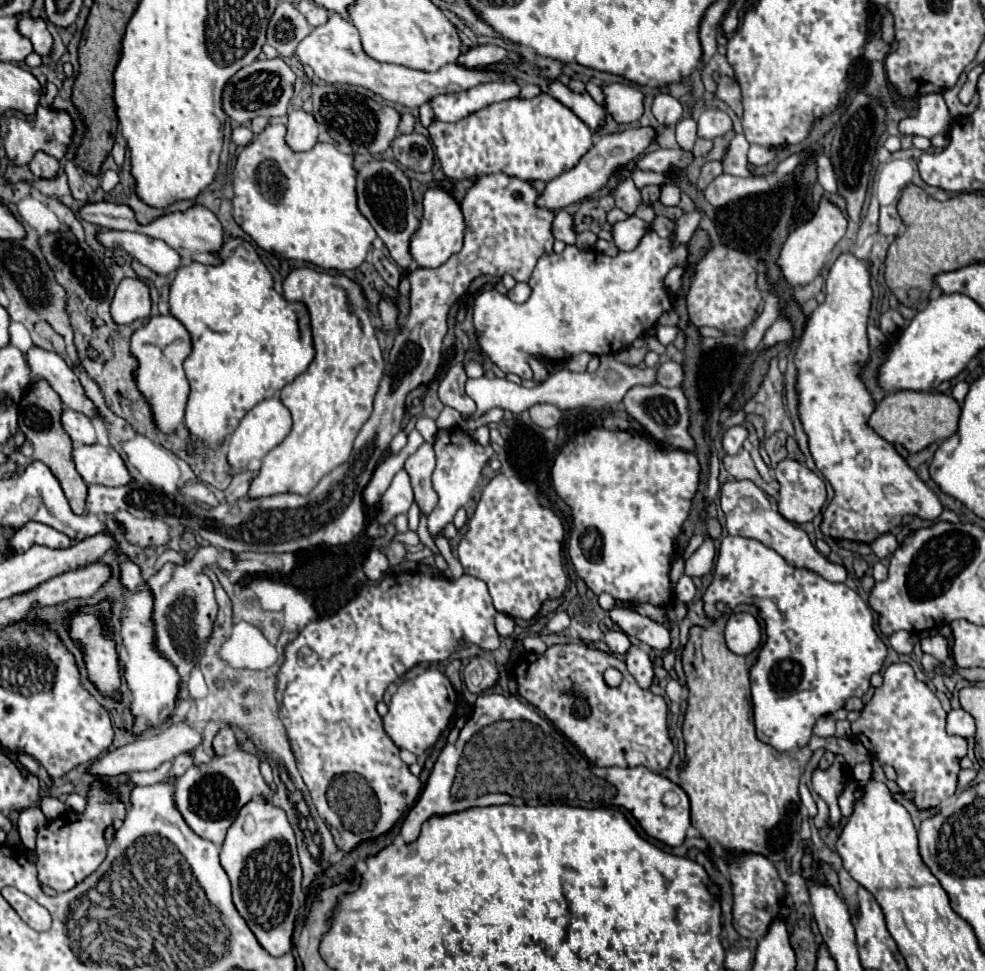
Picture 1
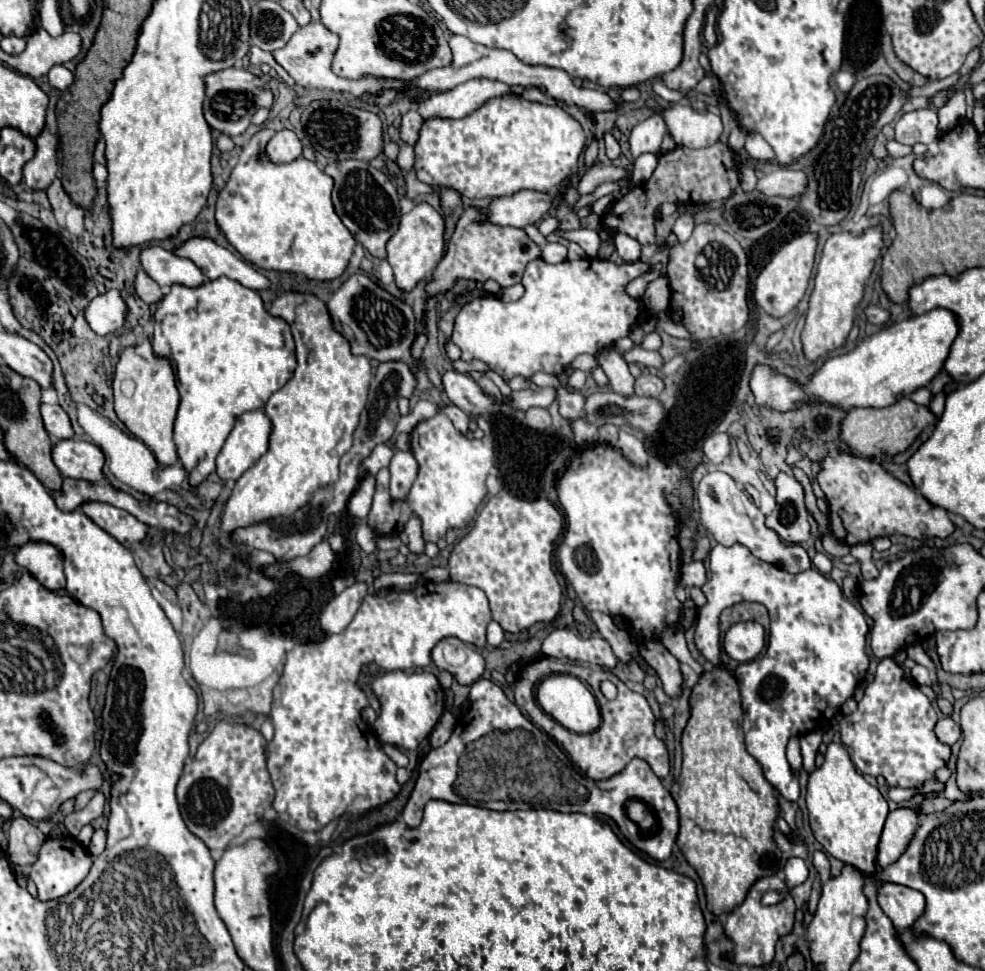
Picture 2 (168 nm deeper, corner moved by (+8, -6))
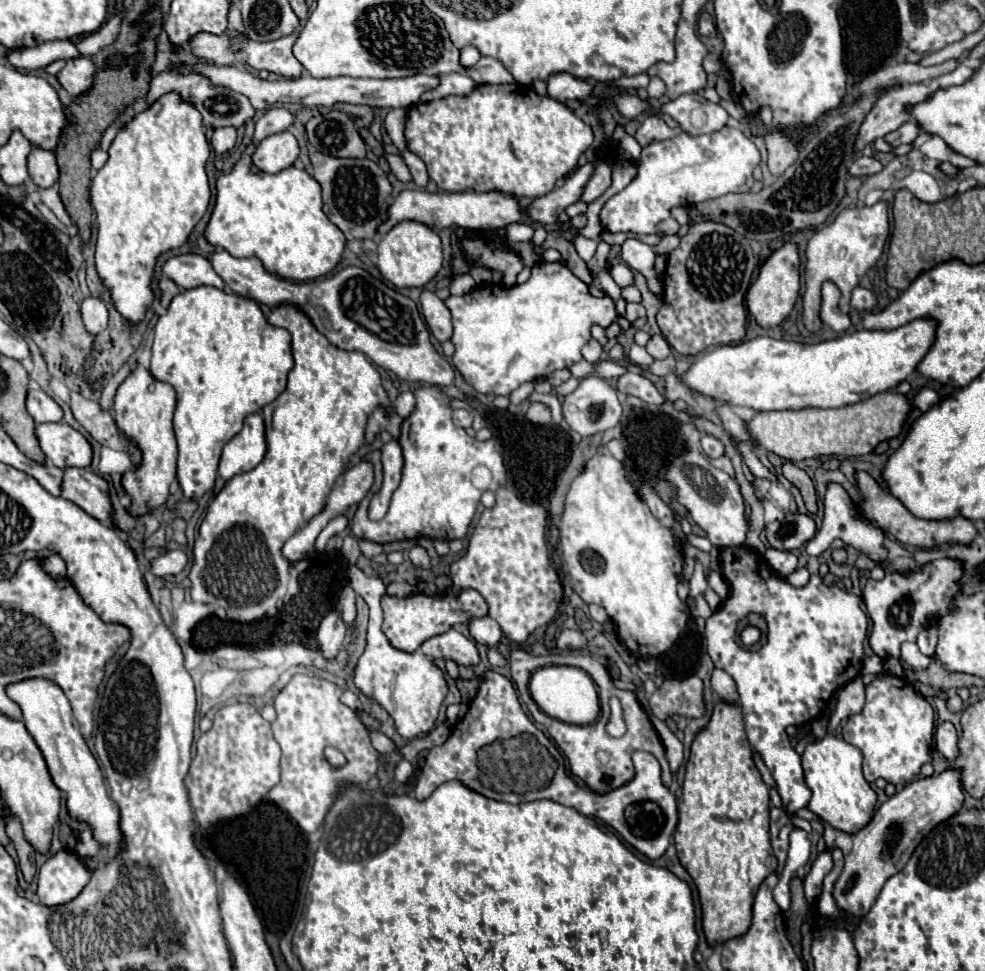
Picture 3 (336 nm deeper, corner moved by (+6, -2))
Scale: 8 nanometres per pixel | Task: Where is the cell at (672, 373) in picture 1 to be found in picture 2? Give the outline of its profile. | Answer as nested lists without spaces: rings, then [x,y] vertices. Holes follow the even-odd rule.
[[[642,374],[642,376],[636,378],[636,384],[634,384],[634,394],[636,394],[636,396],[656,398],[662,390],[664,390],[664,382],[662,382],[658,376]]]

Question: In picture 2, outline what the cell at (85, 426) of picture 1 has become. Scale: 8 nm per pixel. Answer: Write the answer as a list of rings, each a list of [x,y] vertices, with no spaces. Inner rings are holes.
[[[42,404],[40,414],[42,414],[42,422],[44,422],[46,432],[52,434],[56,440],[64,440],[64,438],[74,436],[74,430],[70,426],[70,418],[62,410],[60,404]]]

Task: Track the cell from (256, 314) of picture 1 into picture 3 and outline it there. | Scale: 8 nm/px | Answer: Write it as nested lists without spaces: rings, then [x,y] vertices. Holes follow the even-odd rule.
[[[198,286],[176,294],[166,314],[158,318],[154,332],[150,372],[156,380],[172,384],[178,394],[178,406],[174,412],[174,432],[178,438],[178,482],[186,498],[198,500],[214,488],[222,446],[240,432],[248,414],[260,412],[282,392],[282,388],[286,388],[286,374],[294,366],[292,336],[288,330],[268,324],[256,300],[224,292],[214,286]]]

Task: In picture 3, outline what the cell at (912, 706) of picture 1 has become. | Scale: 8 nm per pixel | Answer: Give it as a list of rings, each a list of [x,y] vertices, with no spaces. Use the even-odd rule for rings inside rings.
[[[878,674],[874,682],[866,686],[866,704],[862,712],[850,716],[842,728],[844,740],[860,748],[864,756],[864,778],[870,784],[876,778],[886,778],[886,782],[894,786],[908,784],[920,774],[922,764],[932,762],[932,732],[932,706],[920,692],[892,674]]]

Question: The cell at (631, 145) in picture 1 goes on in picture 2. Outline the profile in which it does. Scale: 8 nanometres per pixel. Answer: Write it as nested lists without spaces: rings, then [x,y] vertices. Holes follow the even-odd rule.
[[[524,190],[512,196],[494,198],[484,208],[484,214],[492,224],[524,228],[528,224],[538,224],[542,214],[546,214],[548,208],[552,208],[552,202],[554,198],[550,198],[550,194]]]

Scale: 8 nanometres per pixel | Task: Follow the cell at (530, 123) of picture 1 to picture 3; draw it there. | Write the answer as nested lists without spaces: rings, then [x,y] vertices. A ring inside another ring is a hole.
[[[482,84],[470,96],[448,96],[428,104],[414,104],[406,124],[408,148],[416,152],[428,168],[428,176],[446,192],[490,192],[498,190],[514,196],[544,196],[554,190],[556,180],[576,170],[580,154],[592,144],[594,134],[568,106],[552,98],[540,98],[532,86]]]

